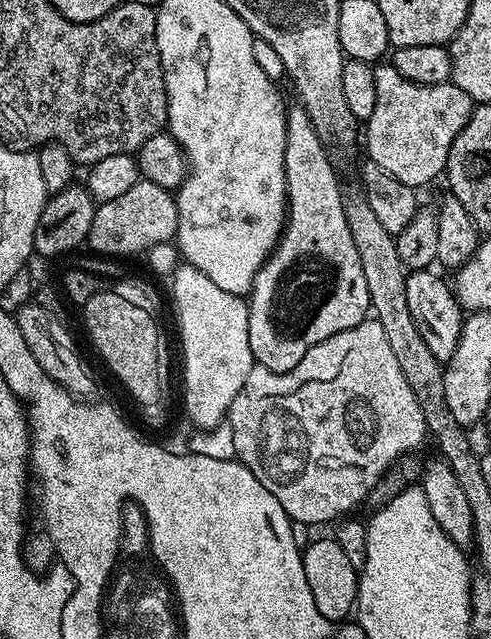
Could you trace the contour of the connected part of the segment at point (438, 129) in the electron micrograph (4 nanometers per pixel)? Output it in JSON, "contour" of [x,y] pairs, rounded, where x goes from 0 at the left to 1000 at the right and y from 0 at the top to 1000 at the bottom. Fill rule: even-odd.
{"contour":[[[774,100],[762,108],[762,139],[770,142],[770,158],[762,163],[762,182],[745,186],[749,197],[749,243],[756,252],[774,258],[780,266],[794,269],[819,288],[841,294],[857,294],[870,285],[906,271],[916,232],[941,207],[949,188],[961,180],[963,158],[941,138],[933,138],[916,125],[900,131],[851,131],[827,125],[796,100]]]}

